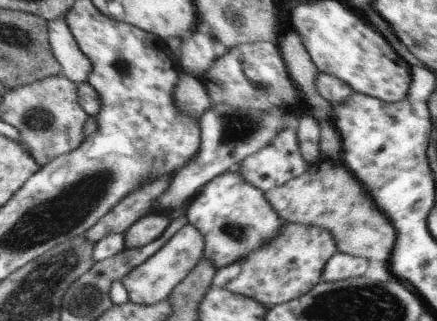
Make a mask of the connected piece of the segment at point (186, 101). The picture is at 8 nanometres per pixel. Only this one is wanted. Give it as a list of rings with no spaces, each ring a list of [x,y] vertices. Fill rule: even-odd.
[[[186,75],[184,83],[179,83],[180,87],[176,87],[176,100],[179,101],[180,107],[184,109],[184,113],[194,115],[200,120],[202,113],[206,113],[212,105],[212,96],[206,91],[206,87],[202,83],[192,77]]]

